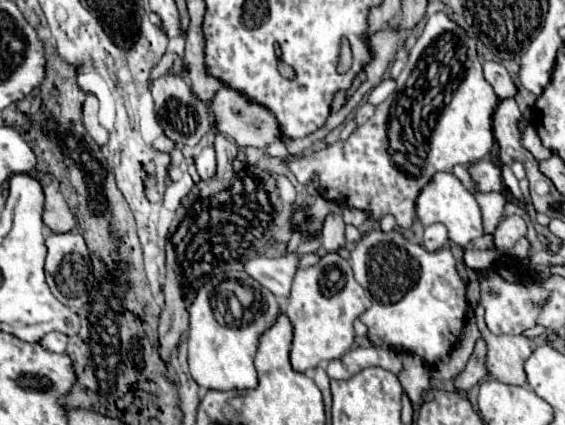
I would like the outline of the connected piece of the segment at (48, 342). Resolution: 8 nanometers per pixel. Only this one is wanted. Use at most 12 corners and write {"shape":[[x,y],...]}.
{"shape":[[49,332],[41,344],[47,350],[63,352],[67,336],[61,332]]}

